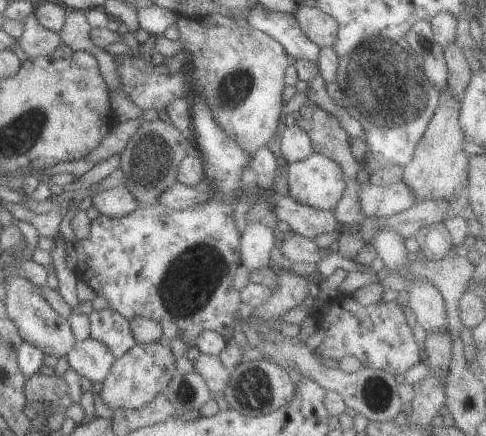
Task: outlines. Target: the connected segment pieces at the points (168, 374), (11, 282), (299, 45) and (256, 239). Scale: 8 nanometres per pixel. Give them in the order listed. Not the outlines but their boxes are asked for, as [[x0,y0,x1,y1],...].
[[97,341,175,409],[1,277,76,359],[245,4,320,64],[232,223,273,291]]

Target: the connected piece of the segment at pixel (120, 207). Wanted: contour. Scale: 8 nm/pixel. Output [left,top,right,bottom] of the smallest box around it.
[91,184,138,217]

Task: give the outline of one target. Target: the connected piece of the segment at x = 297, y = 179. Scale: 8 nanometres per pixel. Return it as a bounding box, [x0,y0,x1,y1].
[286,153,345,211]

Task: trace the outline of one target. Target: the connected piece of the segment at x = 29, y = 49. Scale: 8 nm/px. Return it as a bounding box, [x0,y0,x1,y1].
[15,13,60,59]

